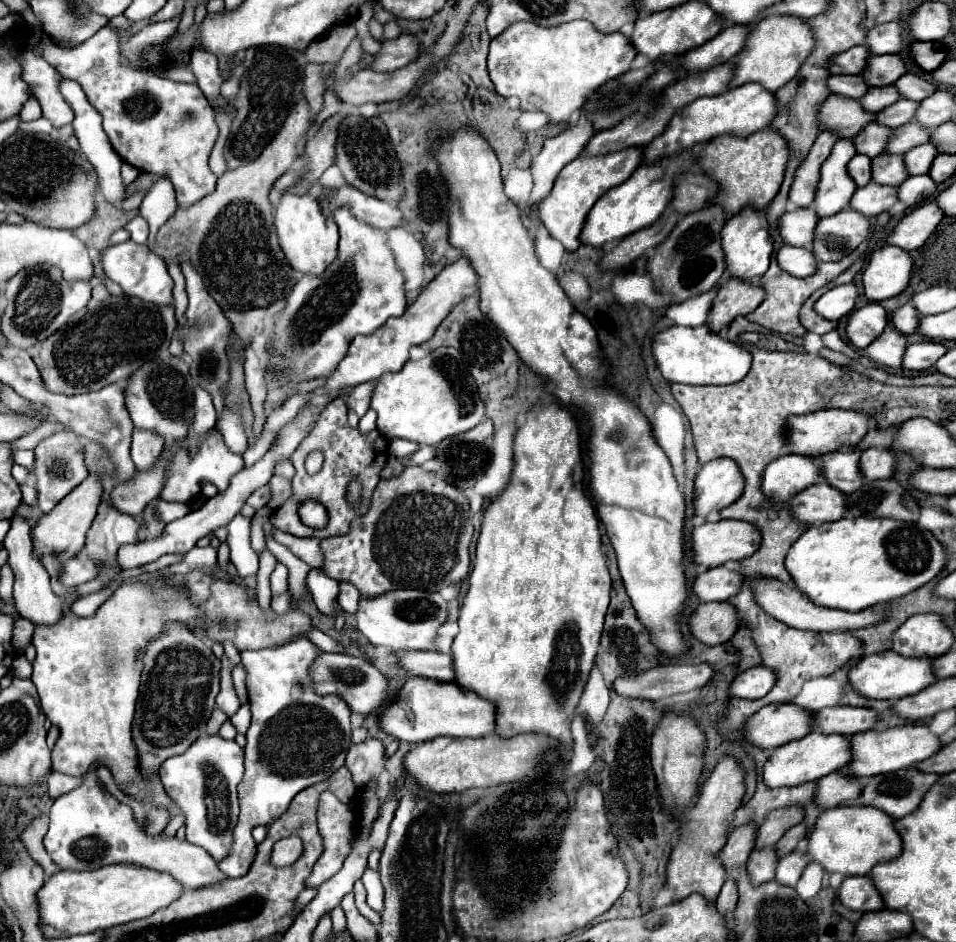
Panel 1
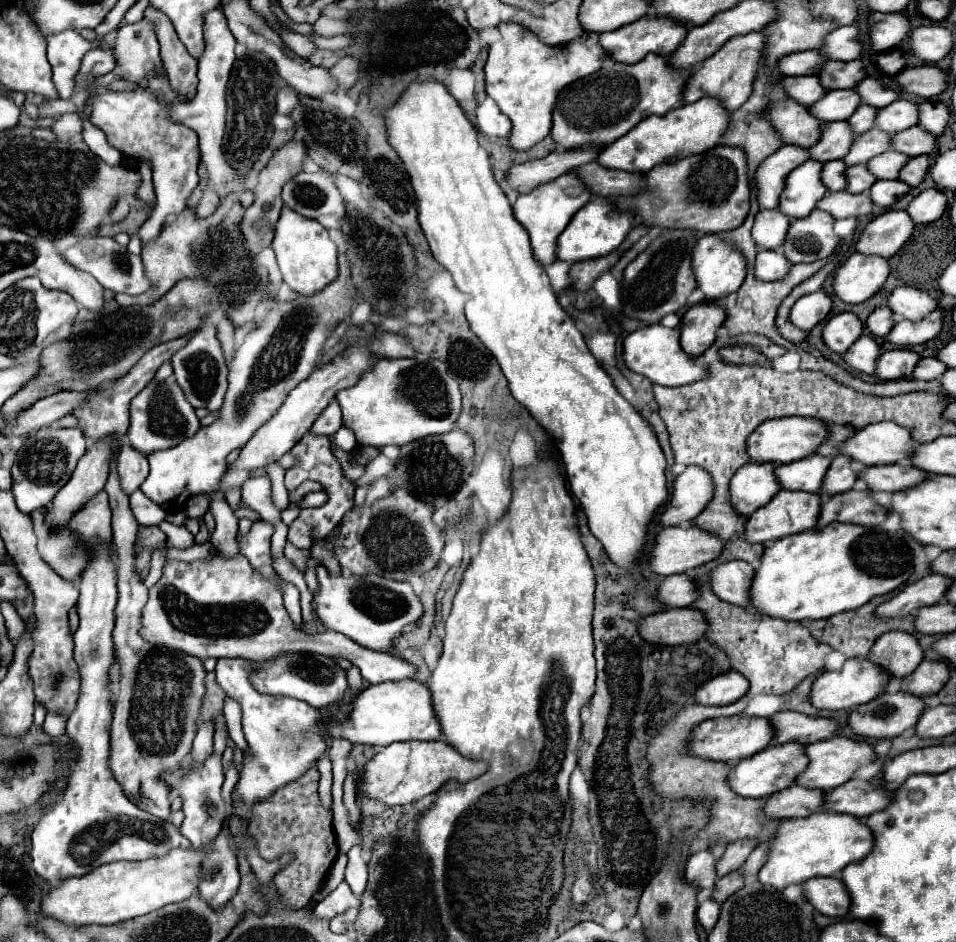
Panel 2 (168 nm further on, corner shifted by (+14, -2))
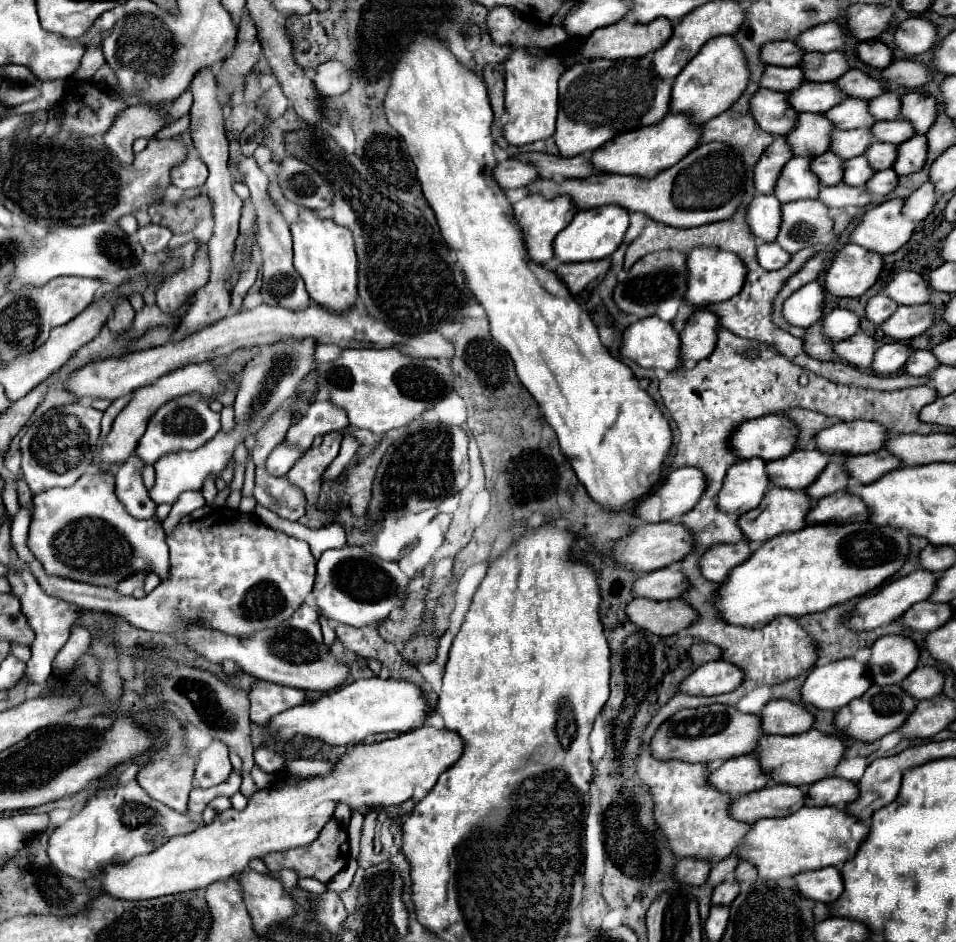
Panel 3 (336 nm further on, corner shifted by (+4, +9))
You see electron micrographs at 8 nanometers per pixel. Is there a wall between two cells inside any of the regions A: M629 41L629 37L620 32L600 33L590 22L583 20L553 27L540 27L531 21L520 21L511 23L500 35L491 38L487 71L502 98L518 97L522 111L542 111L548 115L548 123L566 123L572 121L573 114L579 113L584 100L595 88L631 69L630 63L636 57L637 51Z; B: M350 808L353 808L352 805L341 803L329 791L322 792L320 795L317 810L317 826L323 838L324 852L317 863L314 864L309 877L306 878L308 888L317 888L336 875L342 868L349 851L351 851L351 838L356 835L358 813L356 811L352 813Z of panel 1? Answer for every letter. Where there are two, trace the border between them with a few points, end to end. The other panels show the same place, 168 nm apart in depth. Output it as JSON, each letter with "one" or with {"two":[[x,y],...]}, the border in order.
{"A":"one","B":"one"}

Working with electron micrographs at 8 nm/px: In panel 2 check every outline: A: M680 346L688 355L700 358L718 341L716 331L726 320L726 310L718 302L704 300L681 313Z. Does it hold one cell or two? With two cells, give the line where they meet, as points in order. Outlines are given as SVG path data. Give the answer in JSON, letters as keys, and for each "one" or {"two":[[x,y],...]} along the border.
{"A":"one"}

